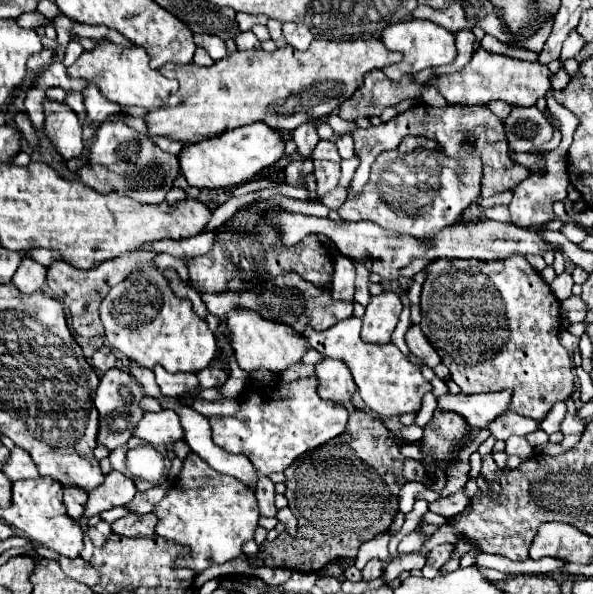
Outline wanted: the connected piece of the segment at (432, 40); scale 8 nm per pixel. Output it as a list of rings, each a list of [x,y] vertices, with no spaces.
[[[411,19],[411,21],[405,21],[405,23],[397,23],[397,25],[391,25],[383,31],[383,37],[381,41],[385,43],[387,49],[391,51],[399,51],[403,53],[403,59],[391,67],[385,67],[385,75],[391,79],[391,81],[397,81],[401,79],[403,75],[413,75],[421,69],[427,69],[427,67],[437,67],[437,65],[447,65],[455,59],[457,55],[457,49],[455,49],[455,35],[431,21],[423,21],[423,19]]]

